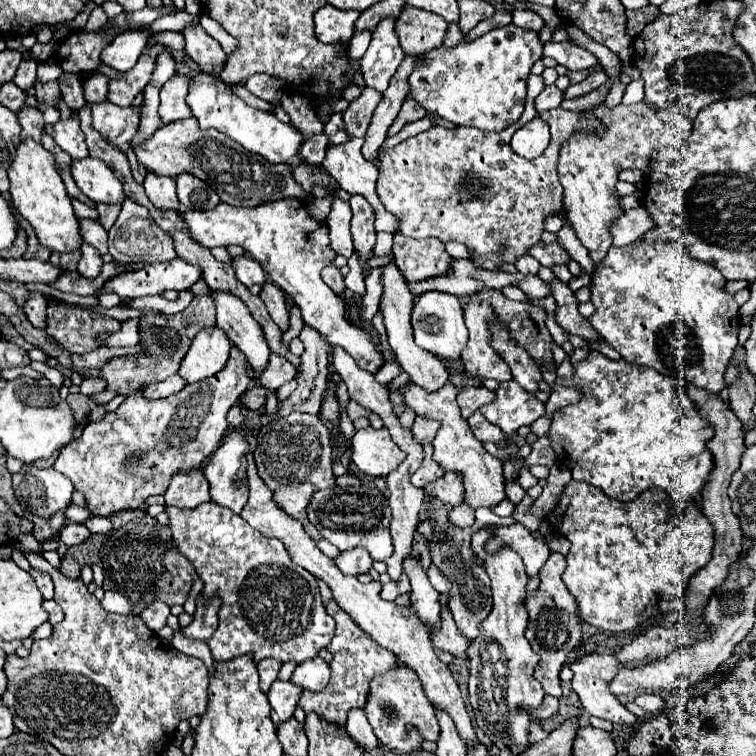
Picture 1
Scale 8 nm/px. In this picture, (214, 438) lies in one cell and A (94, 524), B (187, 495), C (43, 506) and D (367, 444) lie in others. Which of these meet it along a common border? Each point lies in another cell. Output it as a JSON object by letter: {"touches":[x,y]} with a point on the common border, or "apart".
{"A":{"touches":[100,515]},"B":{"touches":[177,474]},"C":{"touches":[65,475]},"D":"apart"}

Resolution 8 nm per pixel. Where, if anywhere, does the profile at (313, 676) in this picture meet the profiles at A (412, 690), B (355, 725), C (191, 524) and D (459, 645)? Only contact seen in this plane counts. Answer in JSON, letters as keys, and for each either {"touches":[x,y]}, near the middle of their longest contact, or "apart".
{"A":"apart","B":"apart","C":{"touches":[307,660]},"D":"apart"}

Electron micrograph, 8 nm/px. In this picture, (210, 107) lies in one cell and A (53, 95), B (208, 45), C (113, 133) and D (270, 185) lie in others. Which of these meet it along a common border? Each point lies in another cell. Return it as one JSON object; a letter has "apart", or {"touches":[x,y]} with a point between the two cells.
{"A":"apart","B":{"touches":[207,72]},"C":"apart","D":{"touches":[237,142]}}

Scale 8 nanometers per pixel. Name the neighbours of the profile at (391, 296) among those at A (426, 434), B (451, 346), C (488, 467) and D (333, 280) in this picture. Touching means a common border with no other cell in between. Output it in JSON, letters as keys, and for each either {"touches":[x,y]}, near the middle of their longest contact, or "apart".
{"A":"apart","B":{"touches":[411,315]},"C":{"touches":[429,390]},"D":"apart"}

